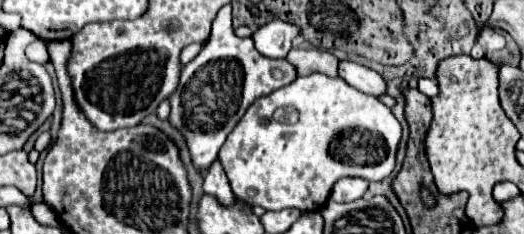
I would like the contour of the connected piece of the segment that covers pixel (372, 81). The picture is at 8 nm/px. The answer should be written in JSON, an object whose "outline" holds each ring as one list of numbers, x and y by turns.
{"outline":[[344,60,344,62,340,62,338,72,340,72,342,80,346,80,352,88,356,88,356,90,360,90,364,94,370,94,370,96,376,96,376,98,386,94,384,78,378,72,370,70,370,68,364,68,364,66,356,64,356,62]]}

